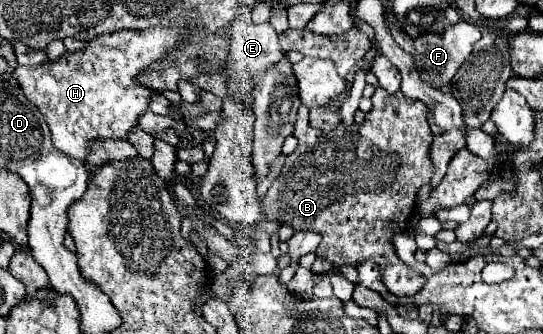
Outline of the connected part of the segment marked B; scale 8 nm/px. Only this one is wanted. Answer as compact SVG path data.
M377 86L371 102L373 108L369 114L365 114L363 124L353 122L345 126L341 122L329 132L311 128L307 122L309 108L301 106L293 130L299 146L285 158L279 176L261 198L261 208L265 218L277 220L281 226L289 226L295 232L315 230L321 234L323 240L317 248L317 258L331 262L335 270L341 270L345 264L357 268L365 260L373 260L383 268L383 282L387 290L396 296L409 296L423 286L423 275L401 264L395 254L393 238L409 228L409 218L413 218L417 204L417 190L421 184L431 180L433 170L429 166L429 142L433 140L433 134L427 122L427 106L421 100L405 98L401 90L389 94Z

